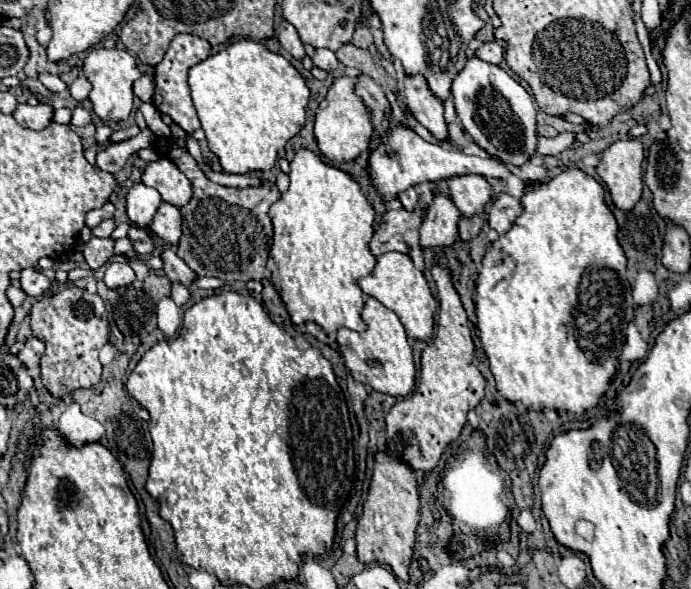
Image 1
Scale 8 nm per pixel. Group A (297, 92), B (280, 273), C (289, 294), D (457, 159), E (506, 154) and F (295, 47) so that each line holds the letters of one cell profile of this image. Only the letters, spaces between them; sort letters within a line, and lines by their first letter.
A
B C
D
E
F

